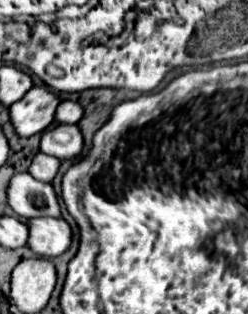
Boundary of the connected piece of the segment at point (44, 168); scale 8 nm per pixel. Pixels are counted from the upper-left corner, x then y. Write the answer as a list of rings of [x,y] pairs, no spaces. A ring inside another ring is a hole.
[[[37,153],[31,167],[29,167],[29,173],[39,179],[39,181],[45,181],[45,183],[51,183],[57,175],[61,167],[61,161],[51,157],[51,155],[45,155],[45,153]]]

